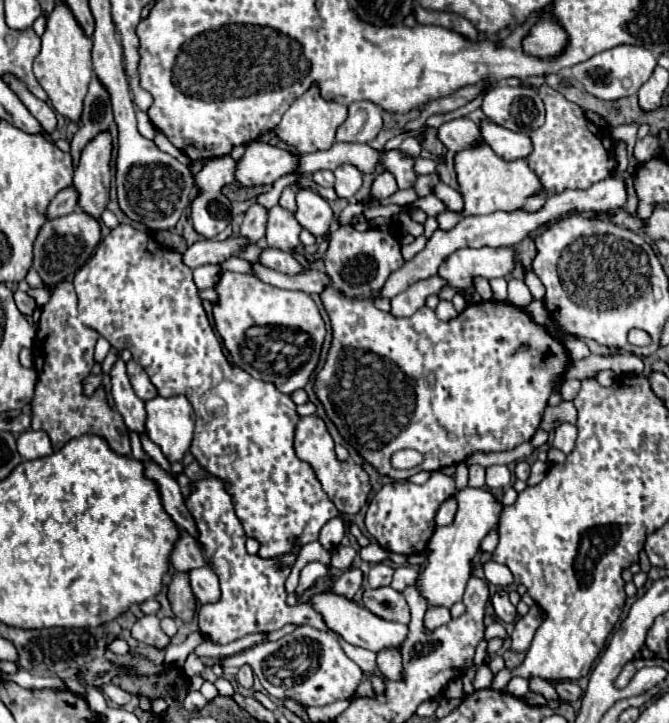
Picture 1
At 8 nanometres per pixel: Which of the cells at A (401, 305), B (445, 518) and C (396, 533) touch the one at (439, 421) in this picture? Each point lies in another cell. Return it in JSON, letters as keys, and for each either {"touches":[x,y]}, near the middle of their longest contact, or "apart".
{"A":{"touches":[405,316]},"B":"apart","C":{"touches":[398,480]}}

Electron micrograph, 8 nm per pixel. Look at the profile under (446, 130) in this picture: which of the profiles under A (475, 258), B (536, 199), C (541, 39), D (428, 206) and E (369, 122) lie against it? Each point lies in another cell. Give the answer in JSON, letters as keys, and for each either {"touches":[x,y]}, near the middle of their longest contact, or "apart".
{"A":"apart","B":{"touches":[469,147]},"C":"apart","D":"apart","E":"apart"}

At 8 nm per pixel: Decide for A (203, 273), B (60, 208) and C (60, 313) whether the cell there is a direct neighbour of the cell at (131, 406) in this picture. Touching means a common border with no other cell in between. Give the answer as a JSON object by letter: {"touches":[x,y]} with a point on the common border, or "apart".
{"A":"apart","B":"apart","C":{"touches":[121,417]}}

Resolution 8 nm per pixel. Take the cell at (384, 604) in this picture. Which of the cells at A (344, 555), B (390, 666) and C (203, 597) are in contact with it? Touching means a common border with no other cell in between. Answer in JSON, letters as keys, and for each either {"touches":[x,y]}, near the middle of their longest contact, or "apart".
{"A":"apart","B":"apart","C":"apart"}

